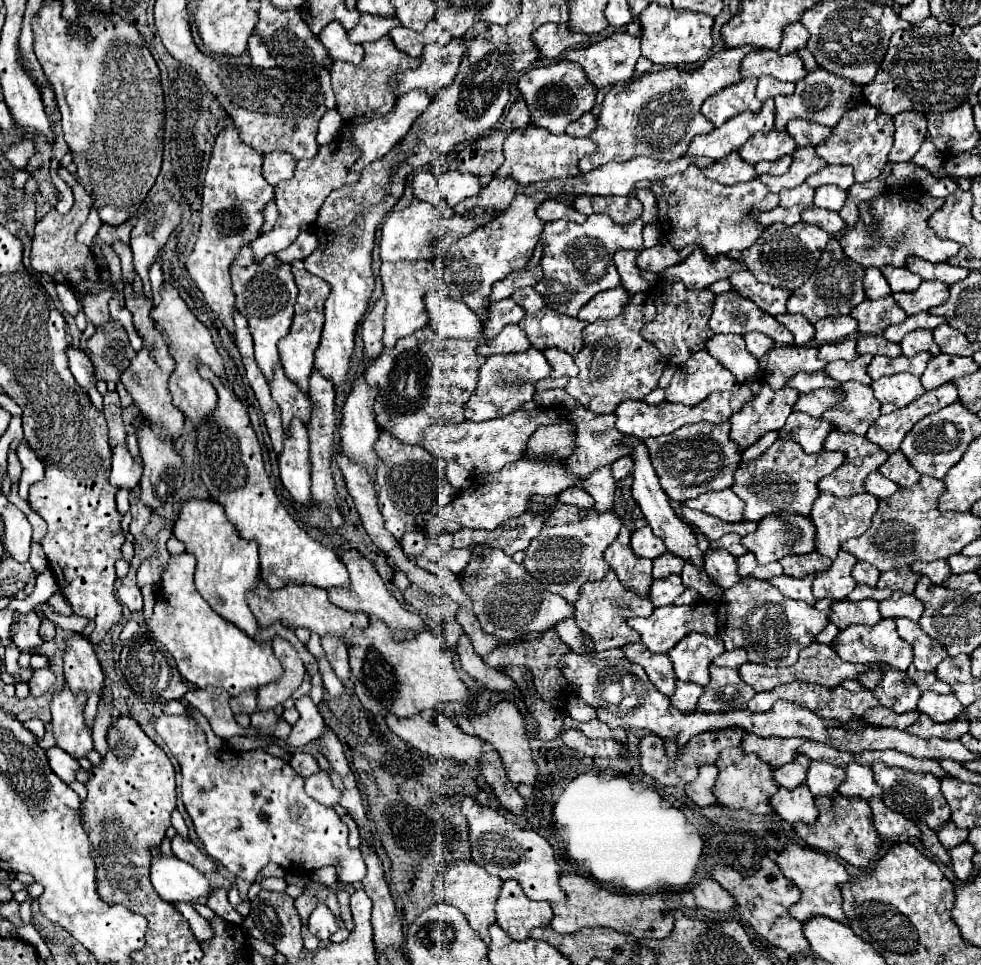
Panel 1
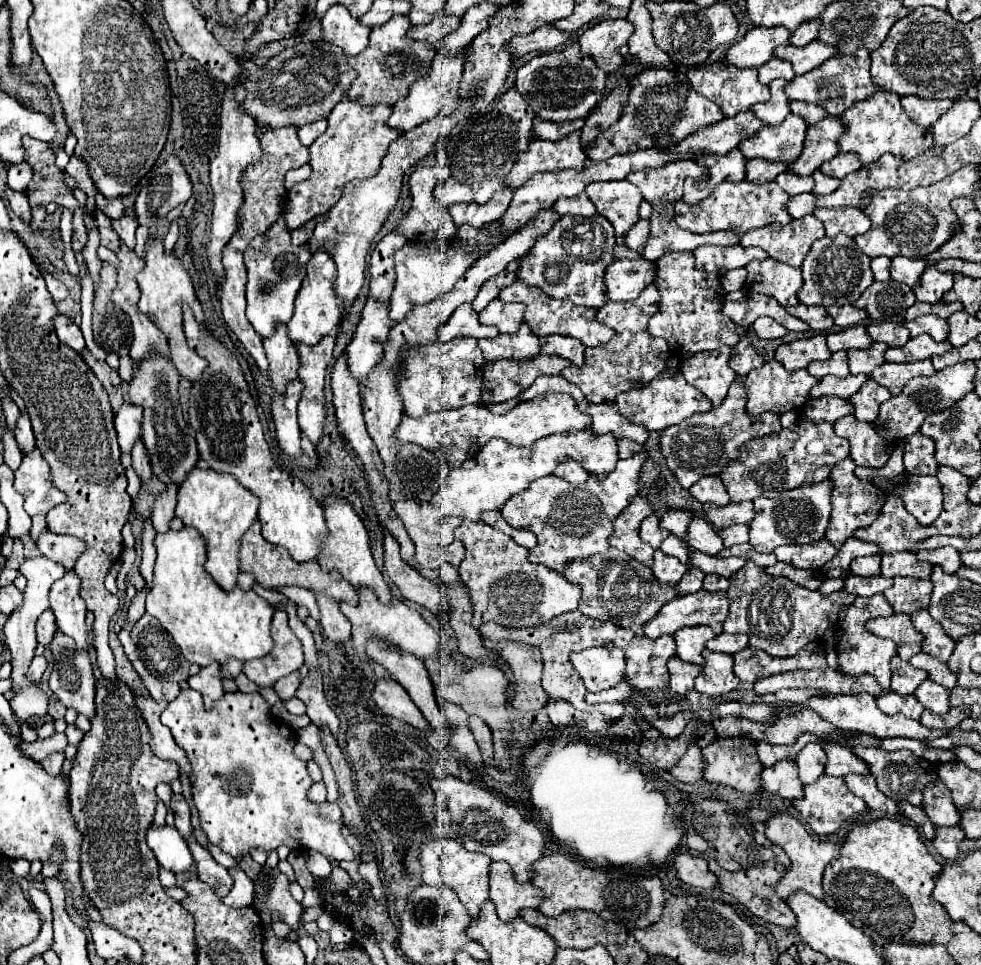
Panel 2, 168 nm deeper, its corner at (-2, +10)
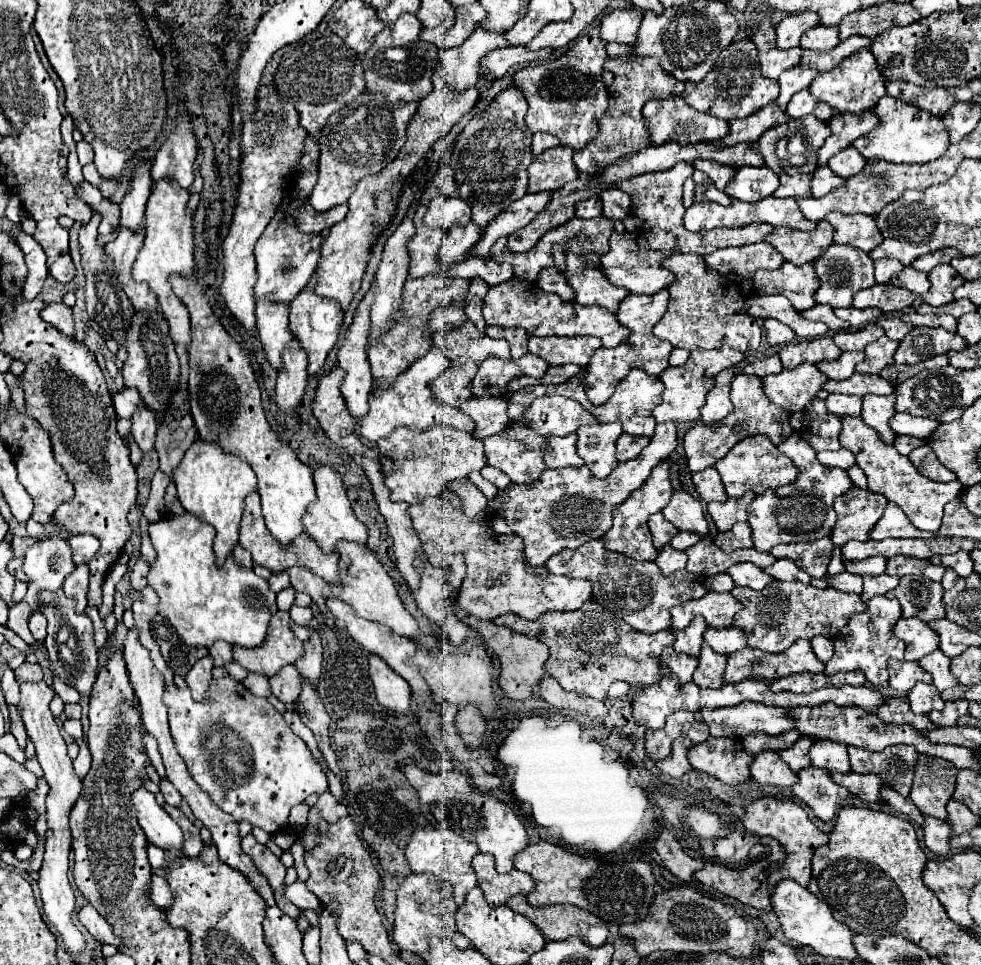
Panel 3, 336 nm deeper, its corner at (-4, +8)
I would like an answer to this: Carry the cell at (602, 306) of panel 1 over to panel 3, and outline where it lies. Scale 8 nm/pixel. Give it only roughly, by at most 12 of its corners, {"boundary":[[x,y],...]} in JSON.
{"boundary":[[640,232],[614,233],[602,273],[634,295],[654,295],[674,275]]}

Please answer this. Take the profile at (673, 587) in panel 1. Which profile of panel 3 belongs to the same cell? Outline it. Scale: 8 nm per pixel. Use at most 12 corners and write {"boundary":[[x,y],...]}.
{"boundary":[[670,545],[654,561],[664,575],[686,567],[686,553]]}

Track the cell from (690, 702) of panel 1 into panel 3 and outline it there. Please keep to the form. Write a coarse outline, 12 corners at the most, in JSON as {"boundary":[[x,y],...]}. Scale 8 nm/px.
{"boundary":[[672,647],[660,655],[660,665],[672,673],[678,687],[692,681],[696,657],[676,655]]}

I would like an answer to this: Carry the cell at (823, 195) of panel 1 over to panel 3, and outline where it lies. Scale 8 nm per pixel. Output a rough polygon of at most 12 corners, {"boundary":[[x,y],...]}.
{"boundary":[[818,167],[812,175],[812,195],[824,197],[844,185],[844,179],[828,167]]}

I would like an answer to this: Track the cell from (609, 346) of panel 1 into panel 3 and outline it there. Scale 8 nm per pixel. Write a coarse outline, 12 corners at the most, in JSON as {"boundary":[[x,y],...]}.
{"boundary":[[668,291],[628,295],[616,313],[630,337],[600,347],[582,387],[604,405],[630,369],[658,375],[674,349],[652,327]]}

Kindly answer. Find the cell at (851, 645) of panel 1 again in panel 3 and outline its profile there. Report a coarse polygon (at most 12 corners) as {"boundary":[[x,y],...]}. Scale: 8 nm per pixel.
{"boundary":[[900,619],[892,635],[906,643],[906,661],[938,649],[938,635],[922,619]]}

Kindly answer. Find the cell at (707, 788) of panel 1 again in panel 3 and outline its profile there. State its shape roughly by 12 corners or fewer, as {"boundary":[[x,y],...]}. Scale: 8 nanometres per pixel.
{"boundary":[[688,737],[676,739],[672,755],[658,763],[670,777],[692,771],[688,751],[694,743]]}

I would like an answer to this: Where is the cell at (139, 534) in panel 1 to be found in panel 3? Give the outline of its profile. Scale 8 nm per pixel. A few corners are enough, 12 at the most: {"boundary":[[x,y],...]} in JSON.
{"boundary":[[140,403],[132,437],[144,455],[154,449],[156,419]]}

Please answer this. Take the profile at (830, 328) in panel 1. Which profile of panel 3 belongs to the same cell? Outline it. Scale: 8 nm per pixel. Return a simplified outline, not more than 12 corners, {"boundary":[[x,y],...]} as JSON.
{"boundary":[[834,309],[852,329],[874,323],[882,313],[876,309]]}

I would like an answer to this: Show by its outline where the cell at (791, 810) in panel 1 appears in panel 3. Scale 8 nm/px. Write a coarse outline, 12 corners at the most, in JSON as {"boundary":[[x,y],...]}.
{"boundary":[[778,753],[754,757],[752,779],[774,787],[792,787],[798,775]]}

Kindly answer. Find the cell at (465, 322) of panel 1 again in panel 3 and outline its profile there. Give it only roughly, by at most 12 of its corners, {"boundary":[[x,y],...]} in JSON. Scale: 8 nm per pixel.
{"boundary":[[472,321],[436,333],[448,359],[510,359],[508,343],[476,331]]}

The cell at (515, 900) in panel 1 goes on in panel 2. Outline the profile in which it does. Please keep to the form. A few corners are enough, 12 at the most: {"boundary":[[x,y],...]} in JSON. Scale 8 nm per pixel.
{"boundary":[[490,865],[490,899],[502,921],[538,907],[542,891],[512,877],[510,865]]}

